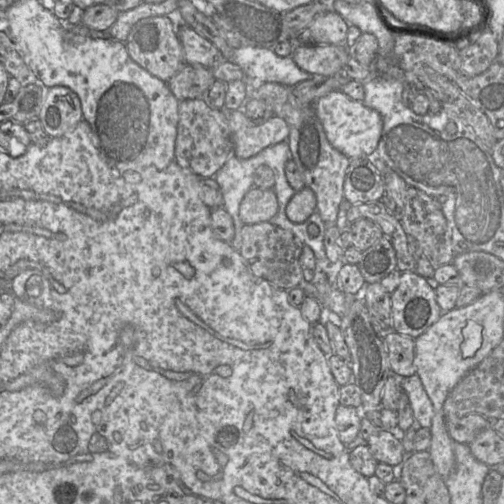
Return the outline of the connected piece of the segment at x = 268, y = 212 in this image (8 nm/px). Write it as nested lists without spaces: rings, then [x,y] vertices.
[[[253,186],[240,203],[239,218],[244,224],[268,222],[278,210],[278,200],[273,189]]]

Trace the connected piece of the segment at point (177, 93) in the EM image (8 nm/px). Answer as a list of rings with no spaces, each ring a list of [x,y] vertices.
[[[185,64],[167,85],[177,100],[182,101],[204,97],[215,80],[210,69]]]

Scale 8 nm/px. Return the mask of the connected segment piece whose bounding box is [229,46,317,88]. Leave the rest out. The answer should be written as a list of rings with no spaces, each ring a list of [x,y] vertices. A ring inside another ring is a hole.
[[[243,46],[234,49],[232,60],[229,61],[243,70],[250,88],[251,85],[266,82],[294,87],[317,75],[303,71],[291,56],[280,57],[271,48]]]

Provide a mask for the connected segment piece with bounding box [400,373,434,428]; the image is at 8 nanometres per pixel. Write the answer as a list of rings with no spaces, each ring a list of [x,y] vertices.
[[[416,373],[409,377],[400,378],[400,385],[409,397],[415,420],[423,428],[431,428],[434,417],[433,404]]]

